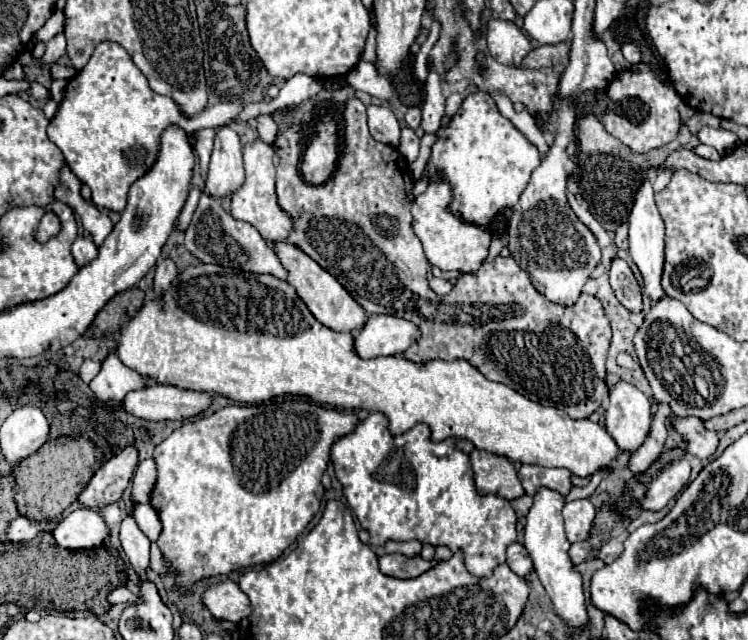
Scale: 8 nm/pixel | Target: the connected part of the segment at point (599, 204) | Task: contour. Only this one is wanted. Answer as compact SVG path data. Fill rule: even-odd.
M682 103L682 105L678 105L678 111L680 111L682 127L680 127L676 139L650 151L650 155L638 155L638 153L630 151L630 147L626 147L616 137L612 137L606 131L606 127L602 125L602 121L598 117L594 117L592 113L578 117L576 135L578 135L580 153L578 153L578 163L576 163L578 167L574 169L572 177L580 187L580 195L590 205L590 213L594 215L594 219L598 219L598 223L602 223L602 227L606 227L606 231L616 231L618 225L622 225L628 219L630 207L634 205L634 195L638 191L638 183L646 175L648 167L658 167L678 147L694 149L700 145L698 137L692 135L686 127L686 121L692 117L694 109L686 103Z

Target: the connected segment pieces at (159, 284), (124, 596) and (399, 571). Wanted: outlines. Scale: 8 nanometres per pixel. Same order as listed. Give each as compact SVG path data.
M166 257L164 261L158 263L156 267L156 275L154 275L154 291L160 295L162 291L166 291L166 287L170 287L172 279L176 275L176 265L170 257Z
M116 587L106 597L110 603L136 603L138 595L132 595L126 587Z
M382 555L380 557L380 571L394 579L414 579L424 571L432 569L436 561L426 561L422 557L406 559L404 555Z

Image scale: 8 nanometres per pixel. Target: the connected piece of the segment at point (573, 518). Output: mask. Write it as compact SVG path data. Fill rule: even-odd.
M576 499L564 505L564 521L566 521L566 535L570 543L586 541L590 537L596 509L590 499Z

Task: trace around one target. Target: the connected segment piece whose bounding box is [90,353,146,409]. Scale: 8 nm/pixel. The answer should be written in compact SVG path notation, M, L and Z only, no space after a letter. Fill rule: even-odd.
M110 353L102 363L100 373L90 381L90 389L104 405L108 405L112 409L120 409L124 395L128 391L142 389L144 383L146 383L146 379L142 375L124 367L116 359L116 355Z

